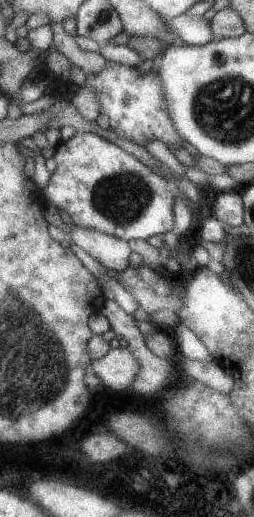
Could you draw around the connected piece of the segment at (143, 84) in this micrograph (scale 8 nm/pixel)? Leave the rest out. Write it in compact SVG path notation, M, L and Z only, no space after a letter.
M108 62L104 71L98 76L88 76L84 86L97 90L100 96L100 113L106 114L113 130L122 137L144 145L151 139L163 141L171 150L180 145L184 147L185 140L174 127L165 98L161 79L157 74L148 72L144 76L136 66Z

